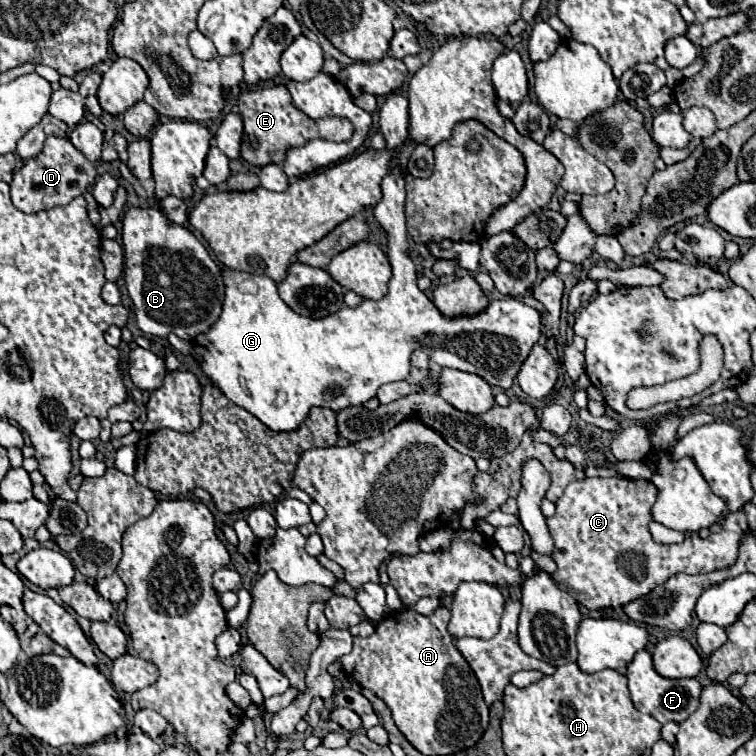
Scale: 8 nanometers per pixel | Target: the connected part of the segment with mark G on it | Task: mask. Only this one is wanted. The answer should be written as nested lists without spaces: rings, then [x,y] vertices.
[[[401,94],[387,96],[385,104],[379,110],[381,134],[387,142],[387,150],[393,154],[389,172],[381,182],[383,198],[375,206],[375,218],[387,232],[389,240],[389,264],[393,268],[393,278],[389,284],[389,294],[381,300],[363,300],[357,308],[343,306],[339,312],[325,318],[309,318],[293,312],[277,294],[277,284],[269,276],[253,276],[247,272],[235,272],[225,268],[225,300],[223,312],[219,320],[209,328],[209,332],[201,332],[201,336],[193,338],[193,354],[199,356],[197,364],[205,378],[213,382],[231,402],[245,408],[253,416],[257,416],[269,430],[273,432],[293,432],[301,428],[309,410],[315,406],[329,408],[333,412],[363,406],[367,400],[375,398],[377,390],[385,382],[407,380],[411,374],[409,356],[415,348],[423,348],[427,356],[439,364],[441,368],[455,368],[463,372],[479,374],[491,386],[501,386],[507,390],[519,372],[519,366],[527,358],[531,346],[541,336],[541,316],[535,308],[519,302],[519,298],[503,298],[499,302],[491,302],[487,310],[479,316],[461,316],[461,318],[445,318],[435,308],[435,304],[417,288],[417,274],[411,258],[407,256],[407,228],[405,228],[405,180],[399,164],[401,150],[409,138],[409,102]]]

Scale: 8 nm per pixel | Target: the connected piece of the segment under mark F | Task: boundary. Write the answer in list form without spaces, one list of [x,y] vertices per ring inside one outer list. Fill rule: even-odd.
[[[647,650],[637,652],[633,662],[627,666],[627,680],[629,680],[629,690],[631,690],[631,698],[633,698],[635,708],[643,714],[651,714],[661,724],[683,722],[699,706],[701,684],[695,678],[669,680],[669,678],[659,676],[653,668],[653,660],[651,660],[651,654]]]

